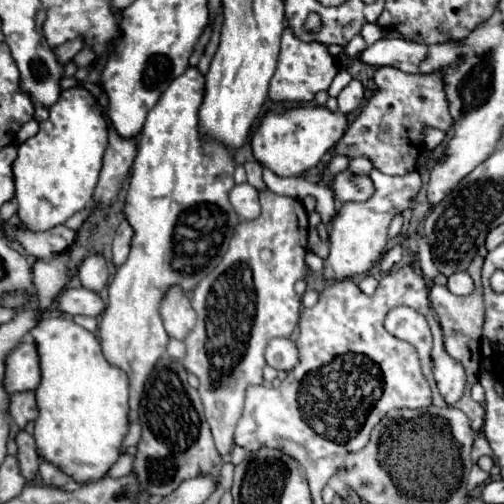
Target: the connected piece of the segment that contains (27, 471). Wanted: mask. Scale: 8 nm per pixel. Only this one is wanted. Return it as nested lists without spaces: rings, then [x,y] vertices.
[[[19,431],[17,433],[17,461],[19,461],[19,473],[25,477],[27,483],[31,483],[37,475],[37,469],[39,469],[39,455],[35,451],[35,441],[29,433],[25,431]]]

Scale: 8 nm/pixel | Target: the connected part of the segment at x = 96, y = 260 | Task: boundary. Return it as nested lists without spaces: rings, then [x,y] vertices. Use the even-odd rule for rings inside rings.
[[[93,253],[93,255],[85,257],[85,261],[79,269],[79,279],[81,279],[81,285],[85,289],[101,291],[107,285],[107,279],[109,279],[105,257],[101,253]]]

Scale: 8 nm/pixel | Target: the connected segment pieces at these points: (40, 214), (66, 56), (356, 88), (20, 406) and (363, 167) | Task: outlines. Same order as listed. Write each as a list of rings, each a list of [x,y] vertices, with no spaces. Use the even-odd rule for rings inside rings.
[[[83,87],[65,89],[51,107],[49,119],[41,123],[39,133],[19,145],[19,157],[13,163],[21,223],[33,231],[47,231],[85,209],[93,199],[105,147],[107,123],[97,99]]]
[[[77,37],[77,39],[71,39],[71,41],[67,41],[67,43],[63,43],[63,45],[59,45],[57,49],[55,49],[55,53],[59,55],[59,61],[61,63],[67,63],[67,61],[71,61],[81,49],[83,49],[83,39],[81,37]]]
[[[351,79],[351,83],[337,95],[337,101],[339,101],[339,111],[341,113],[353,113],[359,103],[363,101],[365,89],[363,85],[357,81],[357,79]]]
[[[21,391],[11,395],[11,407],[9,407],[11,419],[19,425],[19,429],[25,427],[27,421],[37,419],[37,403],[35,403],[35,391]]]
[[[351,159],[347,169],[351,169],[355,175],[367,175],[373,167],[371,167],[369,159]]]

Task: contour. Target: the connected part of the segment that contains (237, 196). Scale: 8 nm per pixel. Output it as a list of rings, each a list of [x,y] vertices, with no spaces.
[[[249,183],[243,185],[235,185],[229,193],[229,201],[235,209],[235,213],[239,215],[239,219],[255,219],[261,213],[259,207],[259,193],[257,189],[253,189]]]

